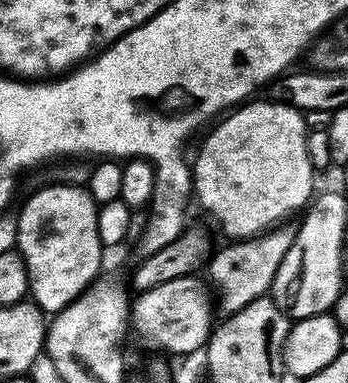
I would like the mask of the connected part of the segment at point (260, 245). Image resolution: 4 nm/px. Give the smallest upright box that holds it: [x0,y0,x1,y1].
[207,226,297,313]

